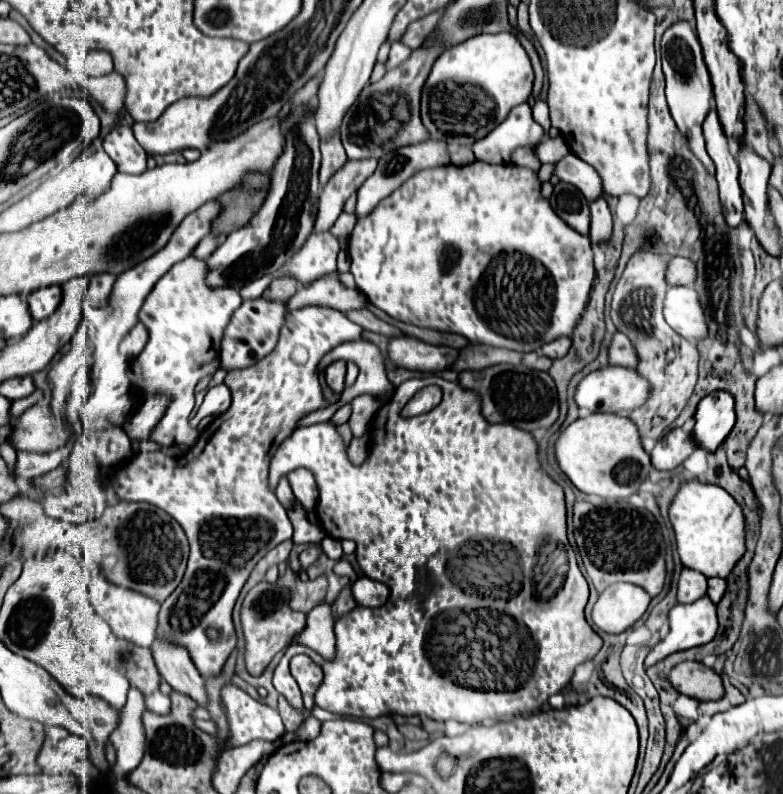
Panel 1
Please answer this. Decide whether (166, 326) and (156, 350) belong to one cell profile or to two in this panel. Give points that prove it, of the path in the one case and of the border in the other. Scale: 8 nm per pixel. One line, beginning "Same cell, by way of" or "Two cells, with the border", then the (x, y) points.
Same cell, by way of (158, 337)

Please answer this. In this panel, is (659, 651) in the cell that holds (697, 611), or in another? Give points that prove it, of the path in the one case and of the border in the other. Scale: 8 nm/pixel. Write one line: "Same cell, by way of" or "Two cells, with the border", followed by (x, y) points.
Same cell, by way of (681, 633)

